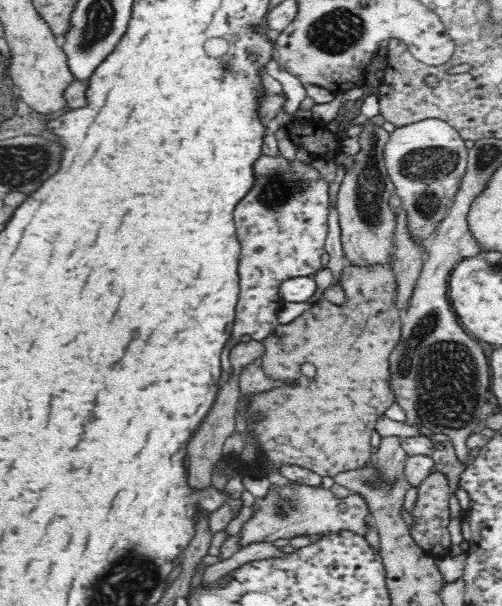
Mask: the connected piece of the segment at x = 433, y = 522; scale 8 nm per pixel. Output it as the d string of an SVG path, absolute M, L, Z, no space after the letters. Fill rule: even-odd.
M434 470L417 486L418 494L415 507L411 511L413 515L413 527L411 527L411 536L421 549L432 557L439 558L449 555L451 538L449 536L449 508L447 502L451 499L451 491L447 477L443 472Z

